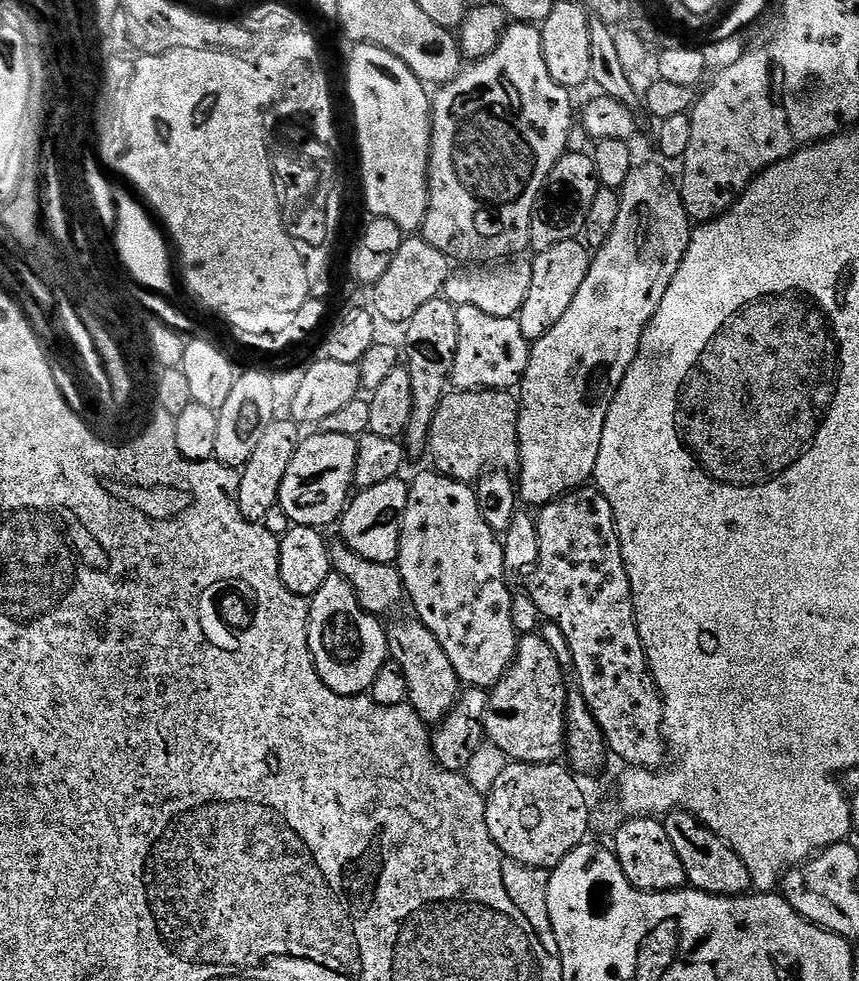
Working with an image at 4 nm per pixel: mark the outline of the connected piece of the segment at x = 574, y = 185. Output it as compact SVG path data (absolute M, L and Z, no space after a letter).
M565 152L562 158L550 170L542 190L538 194L538 202L534 206L532 225L530 226L530 245L533 253L539 254L550 250L550 246L558 246L558 242L570 242L583 237L586 217L590 205L594 202L594 194L598 194L601 182L596 177L596 167L591 155L586 152Z

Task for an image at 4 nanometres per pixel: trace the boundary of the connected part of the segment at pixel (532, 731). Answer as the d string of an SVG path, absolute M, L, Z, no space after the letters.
M539 631L521 635L516 642L516 657L512 659L506 675L488 692L488 709L484 712L484 735L487 743L498 746L517 764L555 764L565 755L567 734L567 698L569 682L564 681L566 671L558 662L557 654L550 650L546 638Z

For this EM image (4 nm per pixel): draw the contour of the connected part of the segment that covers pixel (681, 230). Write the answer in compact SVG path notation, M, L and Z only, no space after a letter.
M644 164L633 167L630 178L626 178L623 189L620 192L620 209L618 210L618 226L614 226L610 238L592 256L592 265L586 274L586 282L582 282L578 294L574 294L574 302L570 302L566 314L543 338L531 345L528 353L528 365L526 374L518 385L518 399L520 402L520 417L518 418L518 438L520 439L520 462L518 465L518 496L521 501L535 506L543 506L559 496L565 496L573 492L575 488L585 487L596 475L596 463L598 462L598 446L602 446L602 430L606 422L606 414L614 402L614 394L620 388L622 378L630 370L634 358L640 349L642 334L648 329L648 323L654 318L658 306L662 306L662 298L666 298L666 290L670 290L670 282L674 282L674 274L678 274L678 266L682 266L682 258L688 249L688 243L692 237L693 221L688 219L684 203L680 197L680 189L662 169L656 164Z

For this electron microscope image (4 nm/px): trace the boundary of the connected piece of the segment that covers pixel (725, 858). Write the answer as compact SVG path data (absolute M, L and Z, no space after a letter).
M679 810L669 812L663 817L666 834L670 834L670 842L674 842L674 850L678 850L678 858L682 862L682 870L686 870L688 884L699 892L715 896L746 896L753 891L750 870L746 870L746 862L734 854L734 850L714 830L710 830L697 816Z

